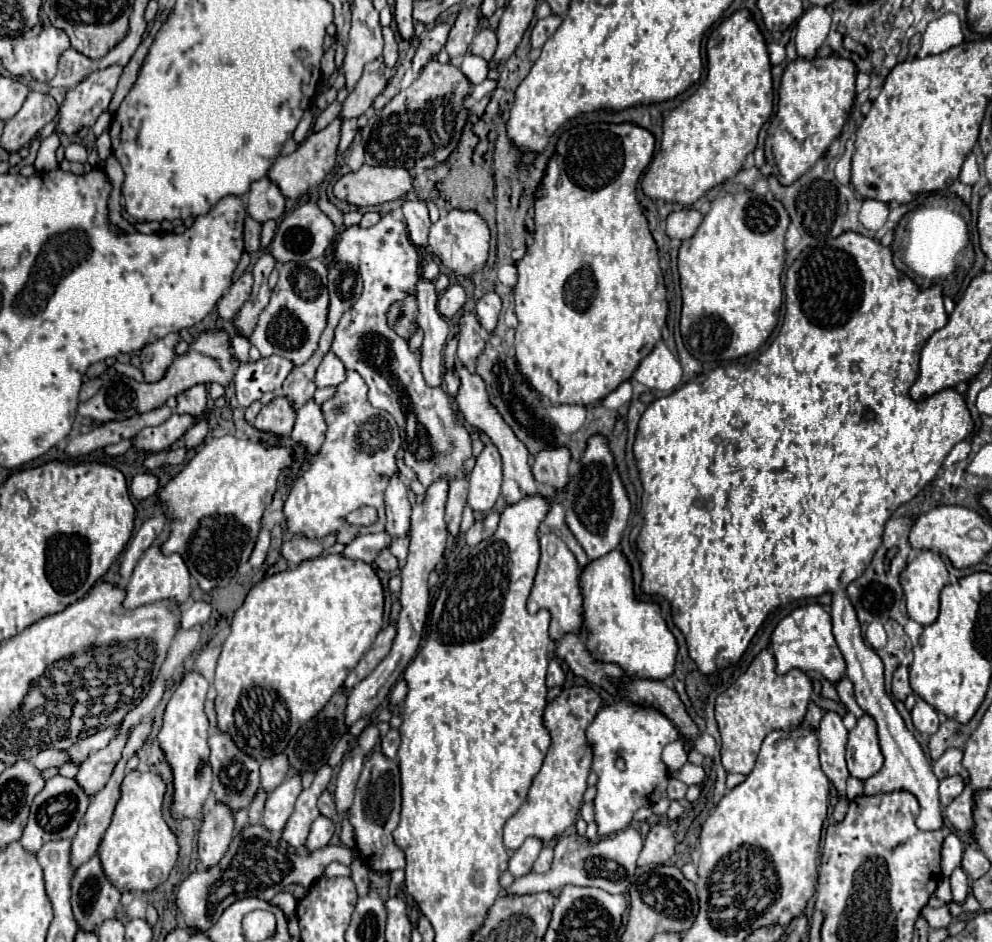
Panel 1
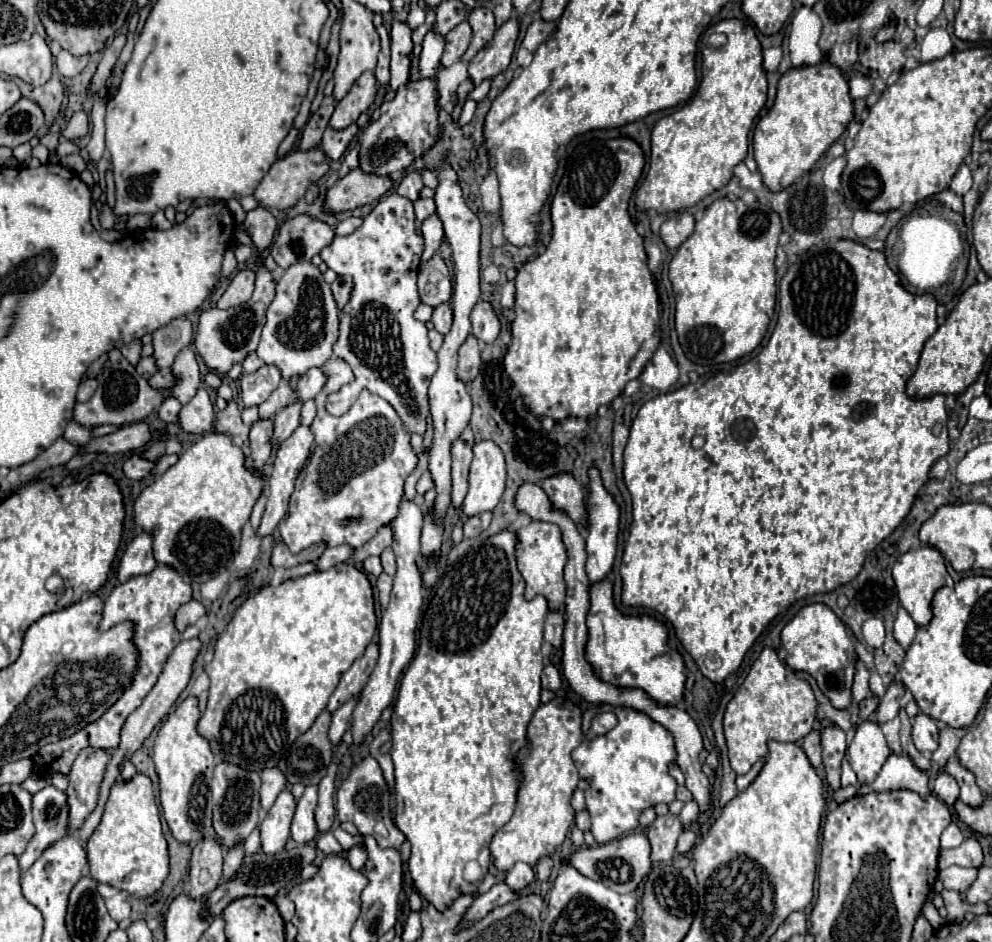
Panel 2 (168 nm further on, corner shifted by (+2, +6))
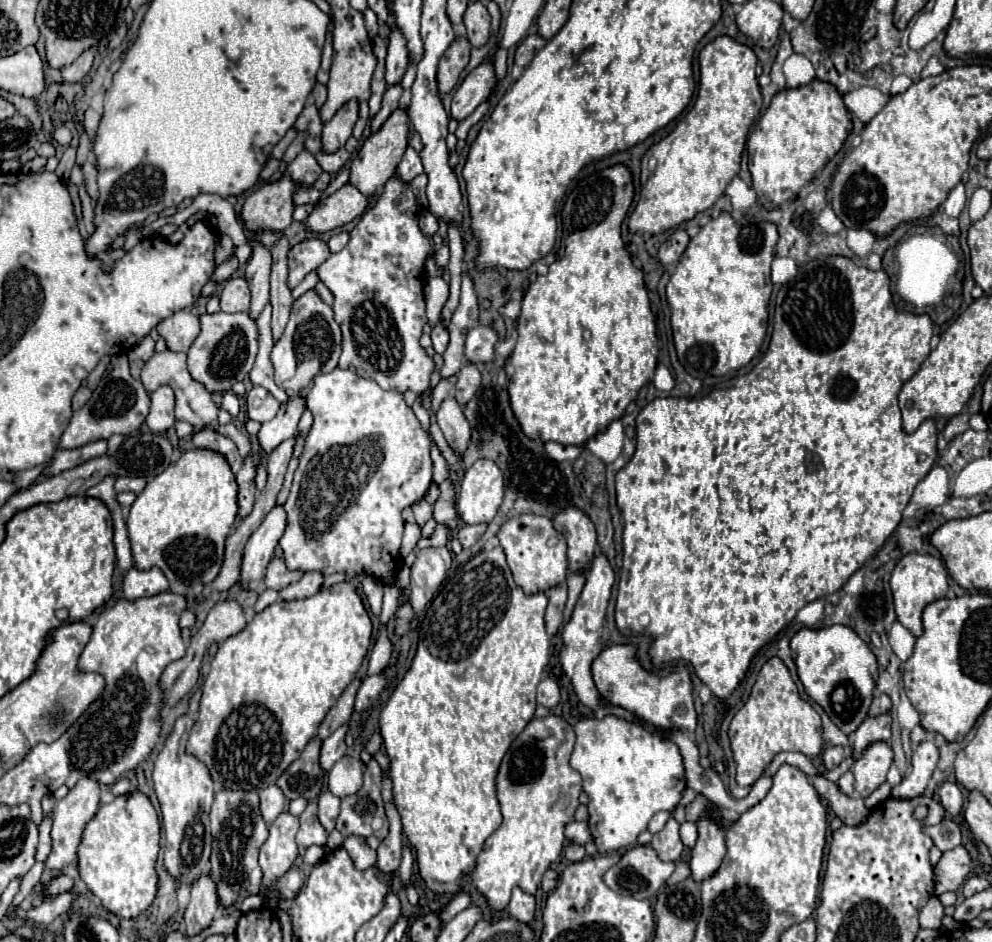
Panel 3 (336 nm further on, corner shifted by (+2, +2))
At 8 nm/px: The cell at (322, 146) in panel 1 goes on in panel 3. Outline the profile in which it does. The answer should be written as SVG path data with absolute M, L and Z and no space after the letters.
M288 174L274 182L262 182L244 202L242 220L250 232L260 232L262 228L284 230L292 222L294 212L294 192L302 184L292 180Z

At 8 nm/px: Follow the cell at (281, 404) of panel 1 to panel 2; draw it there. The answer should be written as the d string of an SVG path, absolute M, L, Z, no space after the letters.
M258 420L250 428L250 454L246 456L246 468L260 472L272 454L272 420Z

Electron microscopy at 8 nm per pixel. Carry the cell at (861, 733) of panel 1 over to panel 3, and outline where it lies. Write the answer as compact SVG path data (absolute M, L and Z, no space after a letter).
M886 742L880 744L870 744L852 764L852 774L854 774L854 790L866 798L872 794L884 780L886 772L892 764L892 748Z

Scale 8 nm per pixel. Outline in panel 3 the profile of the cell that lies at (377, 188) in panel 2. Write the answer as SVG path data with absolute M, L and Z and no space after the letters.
M344 184L324 202L316 204L314 212L306 218L306 224L312 232L328 232L334 230L358 216L368 208L370 198L364 196L356 186Z

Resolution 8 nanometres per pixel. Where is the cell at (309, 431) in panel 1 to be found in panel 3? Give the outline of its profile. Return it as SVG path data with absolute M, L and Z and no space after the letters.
M274 506L272 512L264 518L260 528L250 536L244 558L242 558L242 574L240 578L250 590L260 590L262 576L266 572L268 562L274 556L274 548L278 546L280 536L286 528L286 512L282 506Z

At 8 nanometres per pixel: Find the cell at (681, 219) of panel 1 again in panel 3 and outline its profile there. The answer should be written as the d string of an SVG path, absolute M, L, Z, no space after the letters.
M682 228L674 230L674 232L662 242L662 246L660 246L660 250L658 250L658 260L660 260L664 266L676 264L676 262L680 260L682 252L684 252L686 246L688 246L688 240L690 240L690 236L688 236L686 230L682 230Z

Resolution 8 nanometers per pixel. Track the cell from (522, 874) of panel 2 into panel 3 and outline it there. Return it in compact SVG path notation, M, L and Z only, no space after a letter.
M514 888L510 904L508 904L508 912L520 922L530 922L534 916L534 896L526 894L520 888Z

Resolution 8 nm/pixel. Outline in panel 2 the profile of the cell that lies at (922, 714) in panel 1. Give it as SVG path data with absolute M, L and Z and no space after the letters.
M918 714L912 726L912 740L920 752L934 752L938 748L938 728L930 716Z

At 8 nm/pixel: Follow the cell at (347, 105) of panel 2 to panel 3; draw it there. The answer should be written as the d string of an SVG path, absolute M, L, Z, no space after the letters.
M350 100L344 104L336 116L324 124L322 132L322 146L326 152L334 152L346 144L346 140L352 136L352 128L358 120L358 100Z

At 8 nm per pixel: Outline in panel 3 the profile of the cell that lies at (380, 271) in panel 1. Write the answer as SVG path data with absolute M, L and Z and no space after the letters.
M390 178L384 192L376 204L360 218L360 222L350 232L350 242L344 250L330 254L324 264L316 268L318 278L334 294L334 320L342 328L342 356L340 368L354 368L358 376L376 380L384 390L396 390L404 394L412 390L422 394L430 388L430 376L436 366L434 360L420 346L422 326L426 324L426 304L424 304L424 260L432 252L430 240L418 228L418 204L412 188L402 184L398 178Z

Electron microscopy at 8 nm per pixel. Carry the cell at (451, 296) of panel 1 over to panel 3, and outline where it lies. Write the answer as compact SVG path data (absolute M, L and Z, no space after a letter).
M438 320L438 324L434 326L434 330L432 330L430 336L432 336L434 350L436 350L438 354L442 354L442 352L446 350L446 346L448 346L448 328L444 326L442 320Z

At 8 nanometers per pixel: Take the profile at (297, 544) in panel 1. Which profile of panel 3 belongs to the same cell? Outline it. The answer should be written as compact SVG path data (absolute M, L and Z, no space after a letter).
M272 558L270 564L268 564L268 570L266 570L266 576L264 576L264 584L266 584L268 588L282 590L282 588L286 588L288 584L296 582L300 576L302 576L302 572L292 572L292 570L288 570L282 558Z

